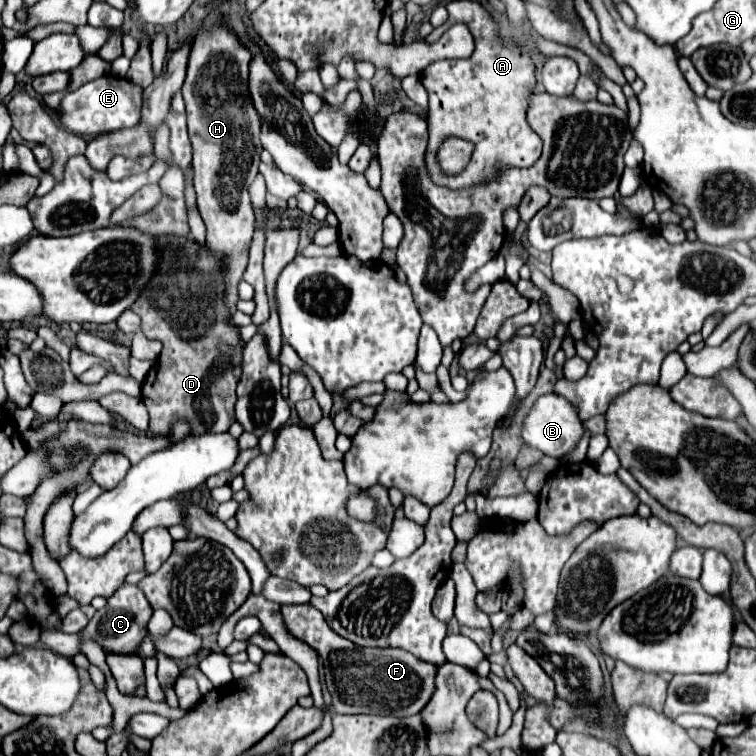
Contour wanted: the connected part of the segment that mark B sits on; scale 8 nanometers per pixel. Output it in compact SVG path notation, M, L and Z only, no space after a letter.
M561 394L541 396L535 402L531 414L527 416L523 428L523 440L551 458L563 458L565 454L569 454L577 446L581 436L583 436L583 422L579 418L579 410Z

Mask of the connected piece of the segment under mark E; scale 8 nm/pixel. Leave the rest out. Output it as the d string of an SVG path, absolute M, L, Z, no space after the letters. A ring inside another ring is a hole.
M107 74L101 78L95 78L81 88L67 92L59 104L57 116L65 130L79 134L79 136L99 136L105 132L129 128L137 124L137 116L141 114L143 104L143 88L129 82L127 78Z

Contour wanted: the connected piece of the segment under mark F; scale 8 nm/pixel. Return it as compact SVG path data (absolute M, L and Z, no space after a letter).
M287 604L281 608L291 634L307 642L323 660L325 682L333 696L337 714L375 714L375 716L413 716L425 708L433 694L433 674L437 666L423 662L401 648L361 648L333 634L319 610L309 604Z

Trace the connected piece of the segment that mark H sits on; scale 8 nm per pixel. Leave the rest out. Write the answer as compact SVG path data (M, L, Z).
M213 10L205 20L205 28L197 34L193 42L189 64L187 64L187 78L181 90L185 106L187 106L189 140L193 144L197 208L207 226L207 246L213 252L221 252L227 262L227 280L229 280L227 306L231 308L231 314L235 312L237 282L241 280L245 272L249 244L253 240L253 230L255 230L255 214L253 214L253 206L249 198L249 186L259 172L259 154L263 152L263 146L259 140L261 118L249 96L249 62L251 62L249 50L239 44L237 36L229 28L221 24L221 12Z

